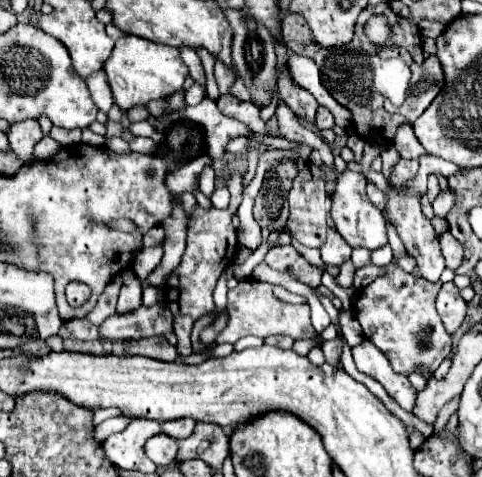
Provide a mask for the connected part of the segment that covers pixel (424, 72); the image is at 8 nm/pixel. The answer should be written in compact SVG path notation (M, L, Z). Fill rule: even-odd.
M429 56L423 64L411 62L409 68L411 68L411 82L405 102L401 106L393 106L389 100L385 100L385 110L401 114L407 118L407 122L413 124L439 94L443 86L443 70L437 56Z

